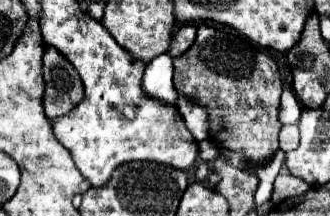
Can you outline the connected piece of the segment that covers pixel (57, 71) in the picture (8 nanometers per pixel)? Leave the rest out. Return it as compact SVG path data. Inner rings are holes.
M47 47L43 55L43 107L47 119L69 113L83 99L83 83L75 67L55 49Z

